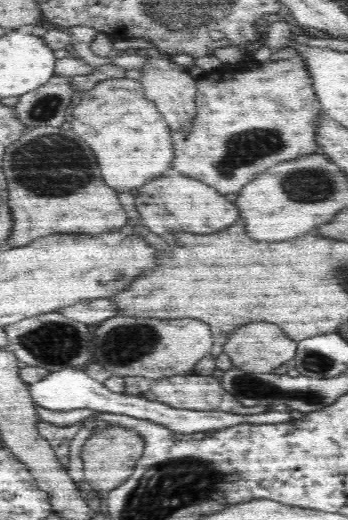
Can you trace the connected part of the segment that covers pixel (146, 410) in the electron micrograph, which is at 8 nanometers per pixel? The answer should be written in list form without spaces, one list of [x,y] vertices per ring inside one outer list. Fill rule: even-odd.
[[[67,368],[61,371],[50,372],[39,382],[30,385],[29,393],[33,397],[33,404],[48,410],[69,411],[78,408],[90,408],[94,412],[105,412],[115,415],[126,415],[135,419],[149,420],[155,424],[161,424],[183,434],[203,432],[203,430],[221,430],[239,424],[277,424],[288,422],[290,418],[288,410],[285,412],[266,411],[263,414],[241,416],[222,411],[191,411],[185,408],[173,408],[162,402],[147,400],[143,396],[119,394],[109,391],[104,384],[100,384],[90,378],[81,368]]]

